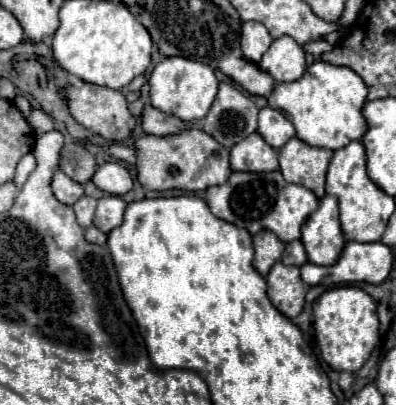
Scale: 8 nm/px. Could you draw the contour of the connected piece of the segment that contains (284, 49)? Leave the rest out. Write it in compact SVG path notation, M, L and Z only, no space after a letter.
M278 37L264 53L260 69L266 71L276 83L296 81L306 71L304 51L292 37Z

